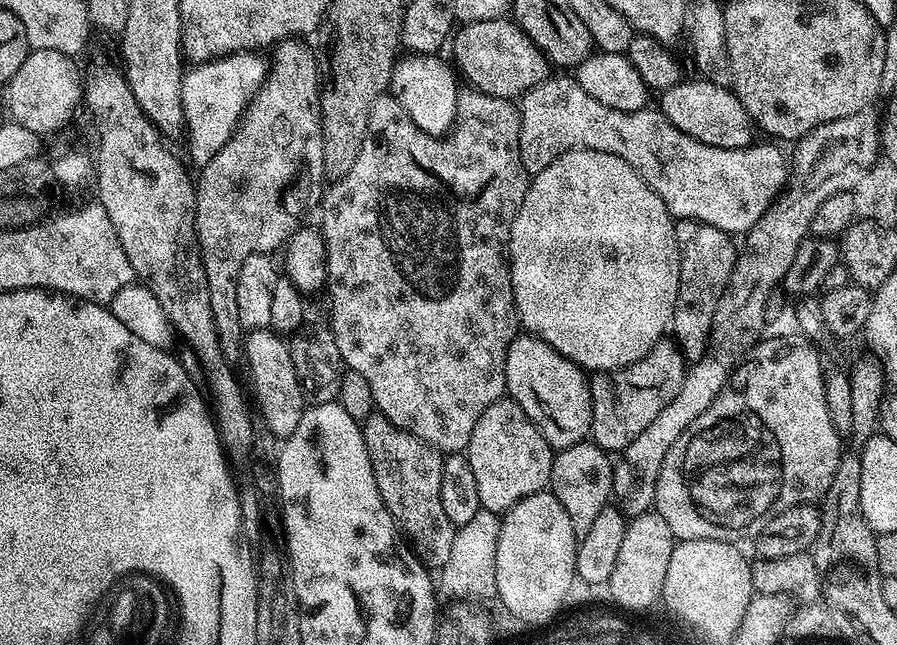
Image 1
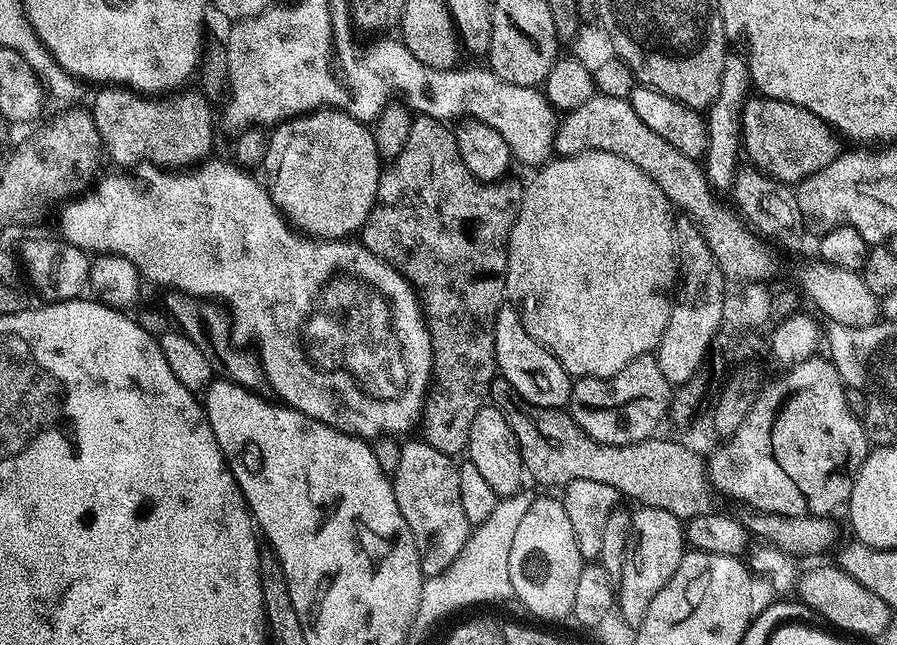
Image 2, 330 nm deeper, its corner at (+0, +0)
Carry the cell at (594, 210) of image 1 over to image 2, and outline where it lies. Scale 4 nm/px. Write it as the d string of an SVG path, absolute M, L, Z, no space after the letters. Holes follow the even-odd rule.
M618 154L560 156L549 159L537 172L524 188L518 218L510 230L507 299L520 313L530 338L554 354L569 376L613 376L634 358L655 350L666 330L674 303L670 293L678 280L674 205L634 162Z

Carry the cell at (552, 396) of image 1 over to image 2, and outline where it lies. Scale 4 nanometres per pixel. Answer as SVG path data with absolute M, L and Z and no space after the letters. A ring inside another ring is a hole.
M505 306L498 310L494 326L494 346L496 347L496 367L499 375L510 382L510 386L526 402L543 408L563 409L570 398L573 377L560 365L554 354L547 352L541 344L522 326L522 318L515 307Z

